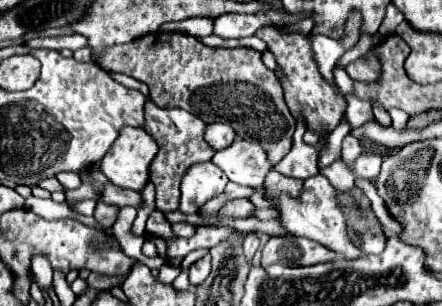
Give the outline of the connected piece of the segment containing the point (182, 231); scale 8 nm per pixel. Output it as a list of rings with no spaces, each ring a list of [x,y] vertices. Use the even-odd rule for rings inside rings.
[[[186,222],[173,224],[172,231],[176,237],[181,238],[190,238],[196,233],[195,227]]]

